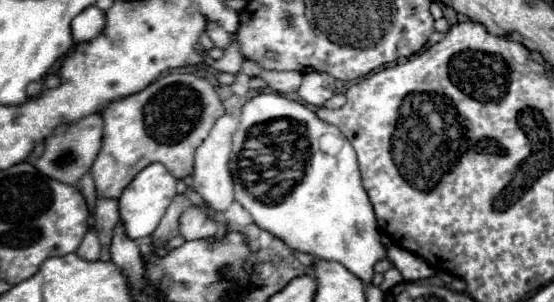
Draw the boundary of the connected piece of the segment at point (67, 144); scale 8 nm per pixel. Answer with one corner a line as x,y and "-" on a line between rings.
99,114
85,116
75,124
61,124
45,140
45,152
37,158
35,168
47,178
59,180
63,184
77,184
83,178
83,174
89,172
95,156
99,154
101,138
103,138
103,118

